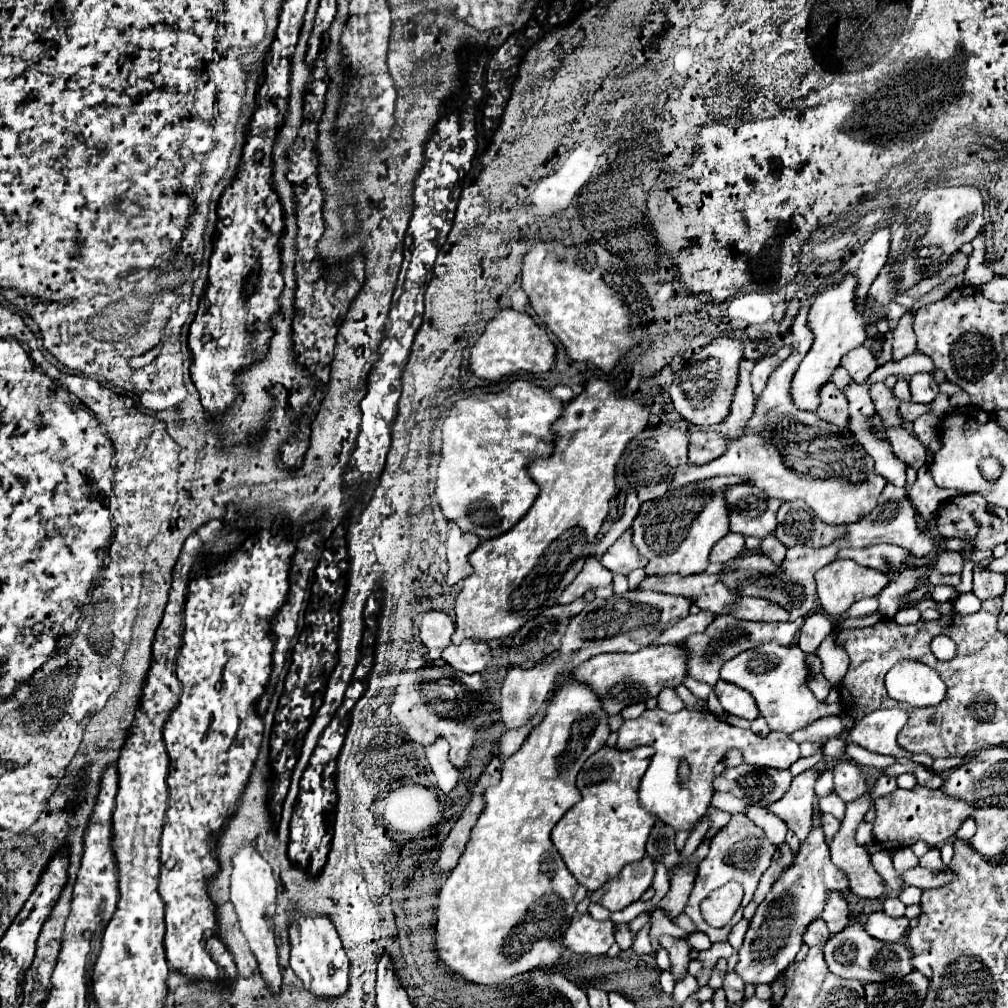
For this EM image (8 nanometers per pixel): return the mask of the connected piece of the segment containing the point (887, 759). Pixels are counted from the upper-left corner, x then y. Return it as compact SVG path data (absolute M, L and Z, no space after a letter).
M844 728L838 736L842 740L846 740L846 749L851 749L851 754L847 754L855 763L862 766L872 766L875 768L884 768L895 764L896 758L889 755L880 755L871 753L868 750L848 741L848 729Z

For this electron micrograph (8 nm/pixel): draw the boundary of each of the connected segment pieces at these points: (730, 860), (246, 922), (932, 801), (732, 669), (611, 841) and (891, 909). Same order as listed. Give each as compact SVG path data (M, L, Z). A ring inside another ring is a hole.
M732 815L730 823L712 837L712 841L710 841L710 853L698 865L694 887L692 887L692 893L690 893L690 897L686 901L686 907L684 907L684 913L694 921L696 929L702 931L702 933L706 933L712 943L716 943L716 941L728 941L728 933L732 929L732 923L736 923L736 921L742 919L742 909L750 903L750 899L752 899L752 895L754 895L754 891L758 887L758 879L768 869L774 853L776 853L776 847L764 837L762 829L756 827L746 815ZM728 881L736 881L736 883L740 883L744 887L744 899L742 899L742 903L740 903L740 907L738 907L736 917L732 919L732 923L726 925L726 927L722 927L722 929L714 929L714 927L710 927L702 919L702 915L700 915L700 903L712 891L716 891L718 887L726 885Z
M244 845L232 857L232 879L230 879L230 899L234 903L240 931L248 941L250 951L258 961L258 971L274 995L280 995L282 975L278 969L278 947L276 947L276 933L274 933L274 911L276 911L276 879L272 877L270 865L260 857L256 849Z
M920 785L910 791L896 789L894 793L876 799L874 809L874 839L882 845L882 849L902 849L916 841L924 841L930 847L940 847L966 821L966 805L962 801L952 801L940 791Z
M764 643L756 649L748 649L736 655L734 659L726 661L726 665L720 671L720 677L728 683L734 683L746 689L754 697L762 717L766 719L772 731L784 731L790 735L820 717L839 715L842 712L842 706L839 703L825 704L818 701L812 695L812 691L804 685L808 677L804 659L806 659L806 653L796 645L782 647L778 643Z
M602 747L600 751L596 751L592 757L588 757L588 761L584 763L584 767L578 773L578 781L576 787L582 793L582 801L576 803L552 829L552 843L558 849L562 861L566 863L566 867L570 869L570 873L576 877L576 881L580 885L584 885L588 889L588 893L596 891L598 887L602 887L604 883L608 883L610 879L614 879L624 865L640 861L646 855L646 839L650 835L650 829L656 821L656 817L652 817L648 811L644 811L638 803L638 785L642 775L648 769L652 757L652 747L636 747L632 751L618 751L618 749L610 749L610 747Z
M886 899L882 907L884 907L886 915L892 915L892 917L902 917L904 915L904 903L900 903L898 899Z

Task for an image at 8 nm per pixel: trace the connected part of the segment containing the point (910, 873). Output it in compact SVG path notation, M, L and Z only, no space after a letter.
M914 867L914 869L904 871L900 875L900 879L904 881L904 885L914 885L918 889L932 889L932 887L948 883L952 879L952 875L948 873L948 867L944 871L930 871L930 869Z

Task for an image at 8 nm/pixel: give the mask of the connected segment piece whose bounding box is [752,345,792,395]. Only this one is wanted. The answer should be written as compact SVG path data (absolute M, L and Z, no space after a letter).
M784 345L780 347L774 355L768 355L768 357L762 357L754 363L754 369L752 369L752 387L754 387L754 393L760 395L770 373L792 353L792 345Z

